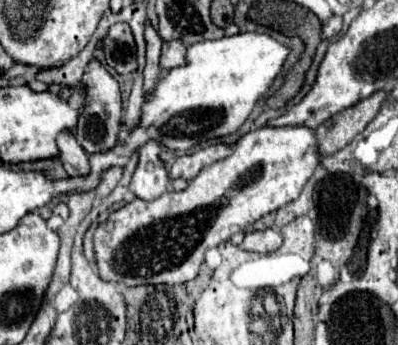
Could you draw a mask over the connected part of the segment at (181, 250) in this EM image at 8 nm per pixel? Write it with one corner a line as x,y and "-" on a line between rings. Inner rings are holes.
261,127
243,135
229,157
205,167
187,183
187,189
165,191
153,201
135,197
131,203
109,213
107,223
99,225
95,231
95,255
101,279
127,283
127,287
159,283
179,285
195,279
209,247
229,241
233,233
247,229
263,215
295,201
319,161
321,155
317,153
315,131
309,127

